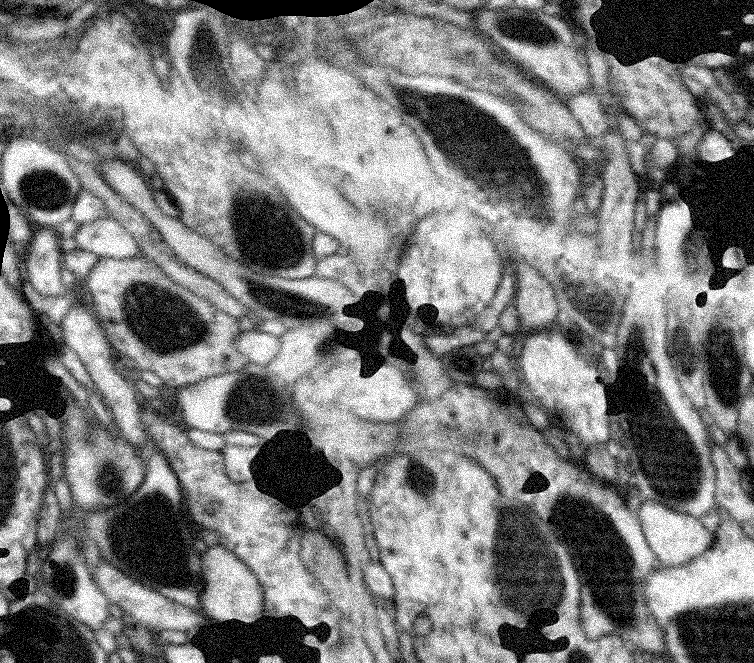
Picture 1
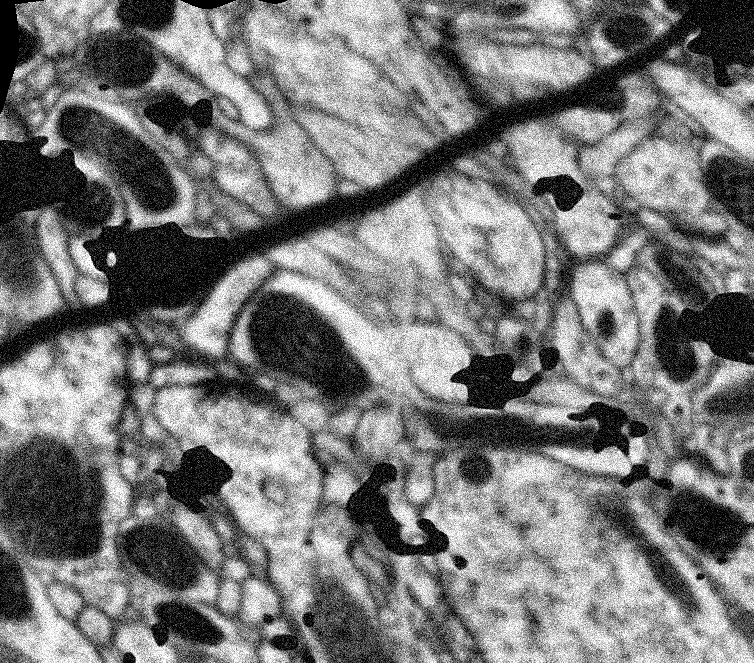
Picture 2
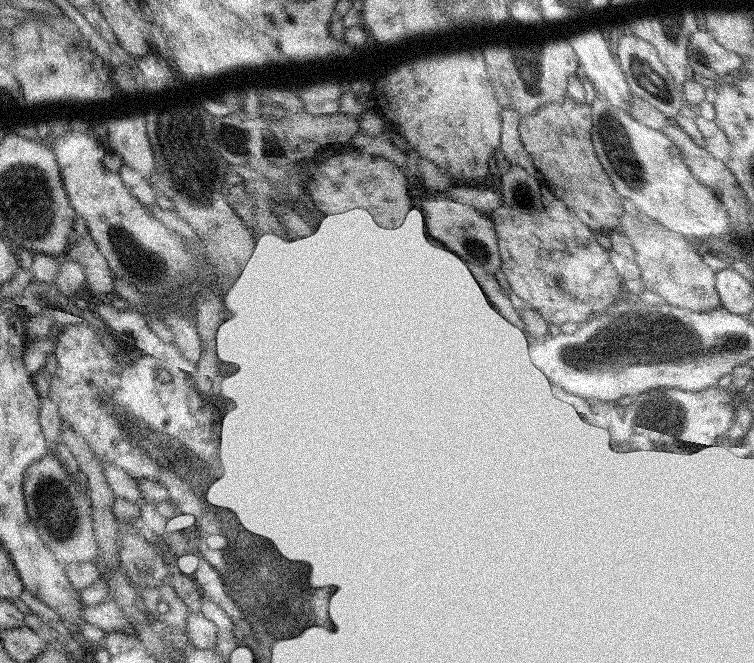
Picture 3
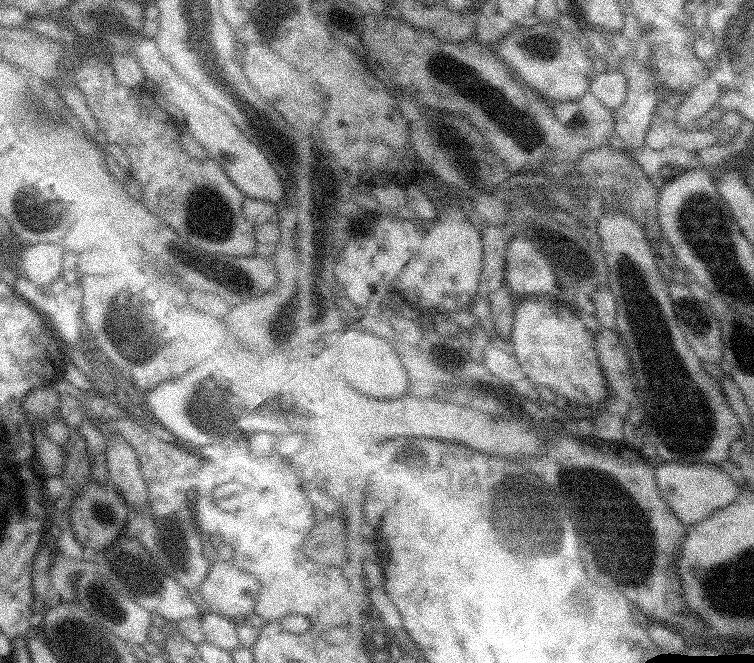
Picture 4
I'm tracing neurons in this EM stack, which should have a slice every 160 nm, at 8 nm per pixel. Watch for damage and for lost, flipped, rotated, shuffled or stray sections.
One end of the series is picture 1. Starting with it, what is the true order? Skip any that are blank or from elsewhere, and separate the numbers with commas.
1, 4, 2, 3

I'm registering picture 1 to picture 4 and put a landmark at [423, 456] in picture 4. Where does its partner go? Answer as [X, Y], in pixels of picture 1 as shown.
[436, 478]

